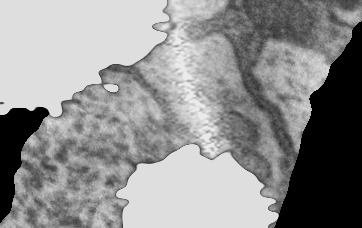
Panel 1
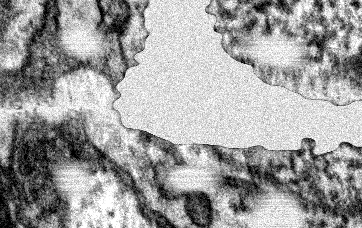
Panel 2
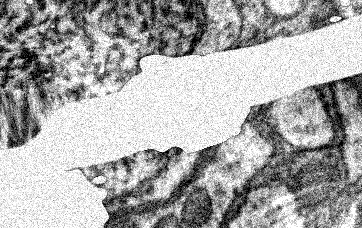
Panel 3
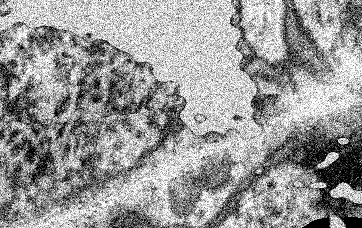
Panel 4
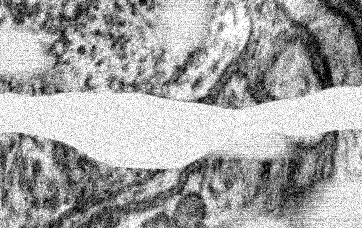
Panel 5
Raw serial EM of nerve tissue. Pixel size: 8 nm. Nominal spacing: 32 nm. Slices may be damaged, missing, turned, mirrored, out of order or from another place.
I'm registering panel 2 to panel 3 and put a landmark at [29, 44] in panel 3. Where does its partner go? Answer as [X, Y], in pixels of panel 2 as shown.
[333, 52]

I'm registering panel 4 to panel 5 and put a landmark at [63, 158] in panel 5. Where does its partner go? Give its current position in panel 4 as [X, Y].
[73, 142]

